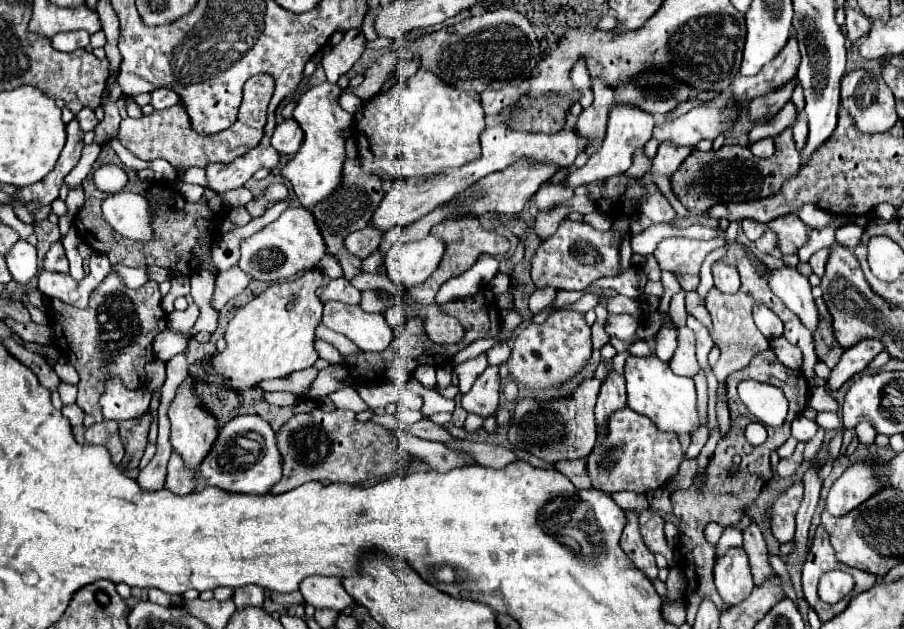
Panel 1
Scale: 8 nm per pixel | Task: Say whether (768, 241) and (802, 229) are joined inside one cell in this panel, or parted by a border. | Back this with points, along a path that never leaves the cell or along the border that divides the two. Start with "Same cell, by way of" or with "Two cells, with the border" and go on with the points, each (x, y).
Two cells, with the border (767, 229), (770, 229), (776, 235), (777, 247)

